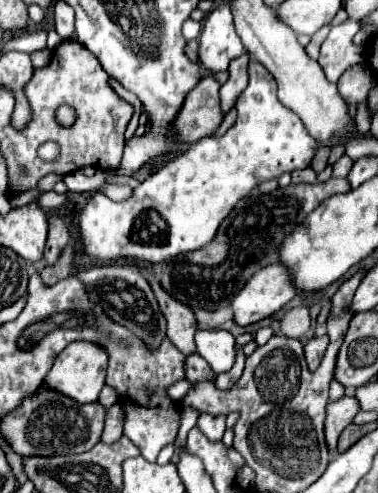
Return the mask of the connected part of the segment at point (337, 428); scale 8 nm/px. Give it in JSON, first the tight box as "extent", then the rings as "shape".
{"extent":[325,395,359,453],"shape":[[[345,395],[339,401],[327,403],[327,419],[325,419],[325,437],[331,453],[337,451],[339,433],[353,421],[359,413],[359,401],[353,395]]]}

